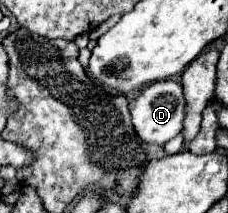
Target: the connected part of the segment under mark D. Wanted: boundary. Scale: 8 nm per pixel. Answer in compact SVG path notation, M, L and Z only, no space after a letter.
M170 78L144 86L138 98L130 104L130 114L132 114L132 126L144 142L164 146L168 140L172 140L176 134L182 132L182 120L184 120L182 86Z

